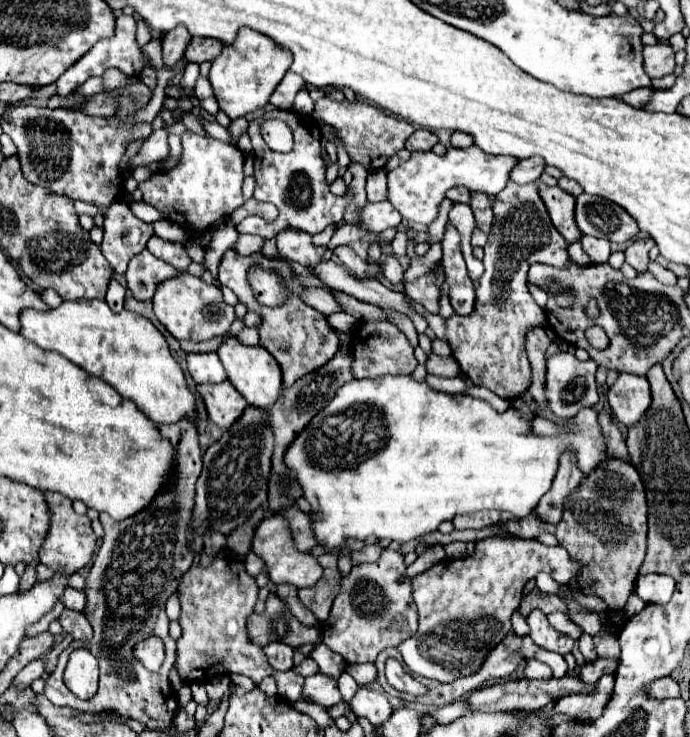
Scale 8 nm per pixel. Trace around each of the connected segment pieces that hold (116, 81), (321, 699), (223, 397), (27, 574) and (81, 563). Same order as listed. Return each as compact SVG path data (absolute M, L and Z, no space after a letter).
M110 68L103 74L105 92L123 87L132 82L139 82L140 77L129 78L116 68Z
M324 674L308 676L302 686L302 696L304 696L304 702L312 702L312 704L320 704L320 706L332 706L332 704L342 702L336 680L328 678Z
M228 380L222 384L200 384L198 392L204 398L208 418L220 428L230 428L248 406L242 394L238 394L238 390Z
M32 560L28 566L26 566L26 570L24 570L24 574L20 576L20 588L18 588L18 592L26 592L26 590L30 590L38 580L36 580L36 566L38 566L40 562L38 560Z
M48 492L46 500L48 500L52 522L50 522L46 542L40 546L40 562L46 564L48 568L56 570L56 572L66 570L68 574L74 574L74 572L82 570L90 562L90 558L94 554L94 548L96 548L96 536L92 532L90 520L88 520L88 516L76 514L72 510L72 502L68 498L64 498L62 494Z

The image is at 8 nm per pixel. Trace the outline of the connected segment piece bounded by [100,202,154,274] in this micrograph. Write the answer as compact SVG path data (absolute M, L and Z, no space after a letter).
M112 202L108 208L108 214L104 218L104 240L102 240L100 248L102 248L102 254L106 256L106 260L110 262L110 266L114 268L114 272L124 274L130 258L140 254L146 248L146 242L150 236L154 236L154 228L150 224L142 222L140 218L136 218L130 212L126 202Z

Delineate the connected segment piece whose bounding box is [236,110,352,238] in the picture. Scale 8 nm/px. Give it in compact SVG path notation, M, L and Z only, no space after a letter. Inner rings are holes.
M272 110L266 112L262 118L256 118L248 126L252 146L254 146L254 198L260 202L272 202L278 208L278 218L268 224L260 216L248 216L244 218L236 228L240 234L258 234L262 238L274 238L284 228L298 228L308 234L322 232L330 224L340 224L344 208L350 204L352 196L334 196L330 192L330 186L326 184L324 176L324 164L320 156L320 126L312 116L298 114L292 110ZM266 118L280 118L284 120L294 134L294 148L288 154L280 154L270 150L262 136L260 136L260 122Z

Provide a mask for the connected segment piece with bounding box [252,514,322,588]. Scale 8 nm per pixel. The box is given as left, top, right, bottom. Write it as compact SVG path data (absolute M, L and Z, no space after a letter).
M274 514L274 516L268 516L262 520L262 524L256 528L252 550L258 556L262 556L262 560L266 562L274 584L288 582L288 584L294 584L296 588L308 588L308 586L314 586L322 578L322 566L318 564L318 560L312 554L304 554L304 552L296 550L292 534L290 534L290 526L288 526L286 518L282 518L282 516Z

